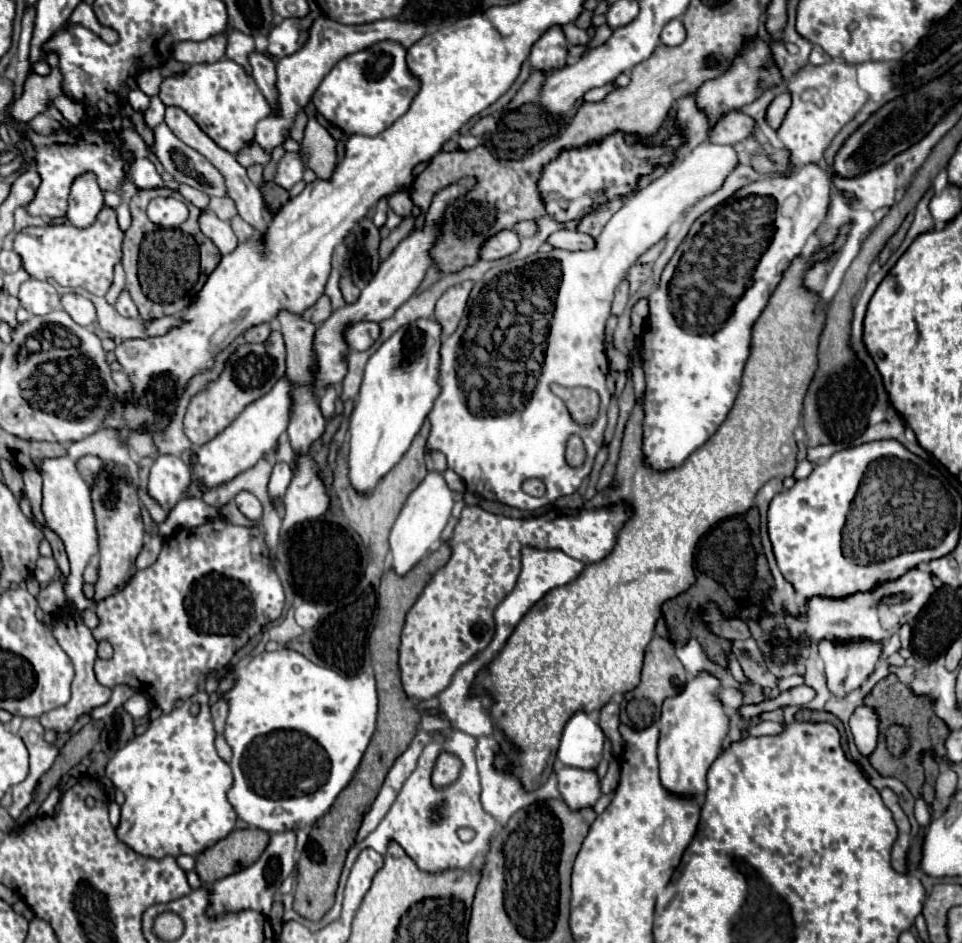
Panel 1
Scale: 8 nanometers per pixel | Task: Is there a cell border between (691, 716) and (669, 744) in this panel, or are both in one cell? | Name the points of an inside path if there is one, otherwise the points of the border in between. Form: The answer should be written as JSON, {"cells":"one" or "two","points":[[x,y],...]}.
{"cells":"one","points":[[683,731]]}

